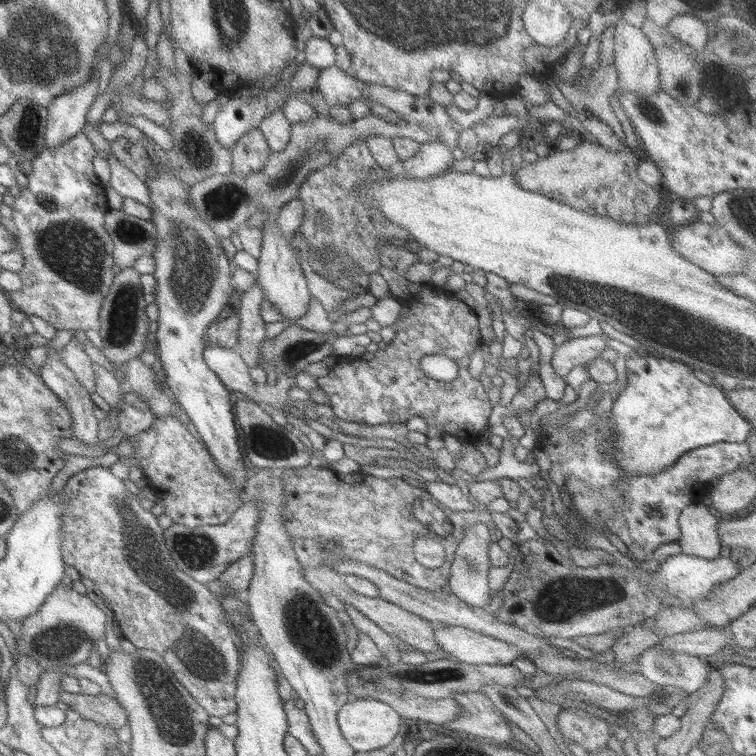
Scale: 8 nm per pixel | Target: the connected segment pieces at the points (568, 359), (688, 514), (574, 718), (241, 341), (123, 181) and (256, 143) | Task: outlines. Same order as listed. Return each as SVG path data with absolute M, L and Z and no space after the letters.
M607 334L591 335L579 338L567 338L564 343L556 346L551 358L553 372L566 380L572 368L577 365L586 366L591 360L600 356L608 346Z
M705 499L698 503L688 503L678 519L681 536L678 543L682 553L708 560L720 556L720 537L717 525L719 518Z
M562 709L557 716L557 727L570 745L577 744L588 752L604 749L610 739L609 725L581 709Z
M256 278L256 283L243 292L242 304L237 313L240 320L237 350L249 368L259 367L260 359L262 359L260 343L266 338L264 327L267 325L261 316L264 300L262 287L257 284Z
M110 153L107 161L110 166L108 187L118 191L122 198L131 198L152 210L152 200L150 200L148 186L146 186L145 182L136 176L134 172L124 167L112 153Z
M252 129L243 134L230 149L232 154L232 174L248 176L265 166L272 154L260 129Z

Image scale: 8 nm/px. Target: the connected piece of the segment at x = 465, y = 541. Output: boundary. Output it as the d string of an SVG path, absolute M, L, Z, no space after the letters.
M481 521L475 526L464 530L464 538L458 543L454 552L454 558L450 567L450 578L448 583L452 594L462 602L472 606L483 608L490 600L490 587L488 587L488 573L492 567L488 558L488 543L492 541L490 532Z

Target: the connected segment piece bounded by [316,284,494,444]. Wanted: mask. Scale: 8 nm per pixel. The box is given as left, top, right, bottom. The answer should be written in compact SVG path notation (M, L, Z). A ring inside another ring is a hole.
M422 284L419 294L399 298L403 310L396 322L395 337L386 348L378 349L374 358L361 360L355 356L338 358L336 366L327 376L316 378L320 390L328 393L330 406L338 419L346 422L364 423L376 426L386 423L406 423L413 416L420 416L428 423L428 438L441 438L442 434L455 436L461 444L479 442L480 434L488 427L489 416L494 403L488 400L487 392L480 382L472 380L469 371L470 356L480 344L480 335L475 307L443 288ZM430 354L441 354L451 358L459 366L459 376L450 383L437 382L428 378L421 370L421 360Z

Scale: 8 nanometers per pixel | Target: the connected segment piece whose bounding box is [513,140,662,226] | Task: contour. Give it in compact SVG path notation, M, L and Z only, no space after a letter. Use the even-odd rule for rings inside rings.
M583 141L570 150L556 150L544 158L538 158L534 163L524 163L513 172L518 186L529 191L547 195L561 203L574 207L576 210L586 211L588 214L616 219L625 226L646 225L650 223L650 216L658 210L660 204L661 189L654 188L645 183L638 175L638 163L643 159L643 154L632 151L625 146L622 151L612 152L600 143Z

